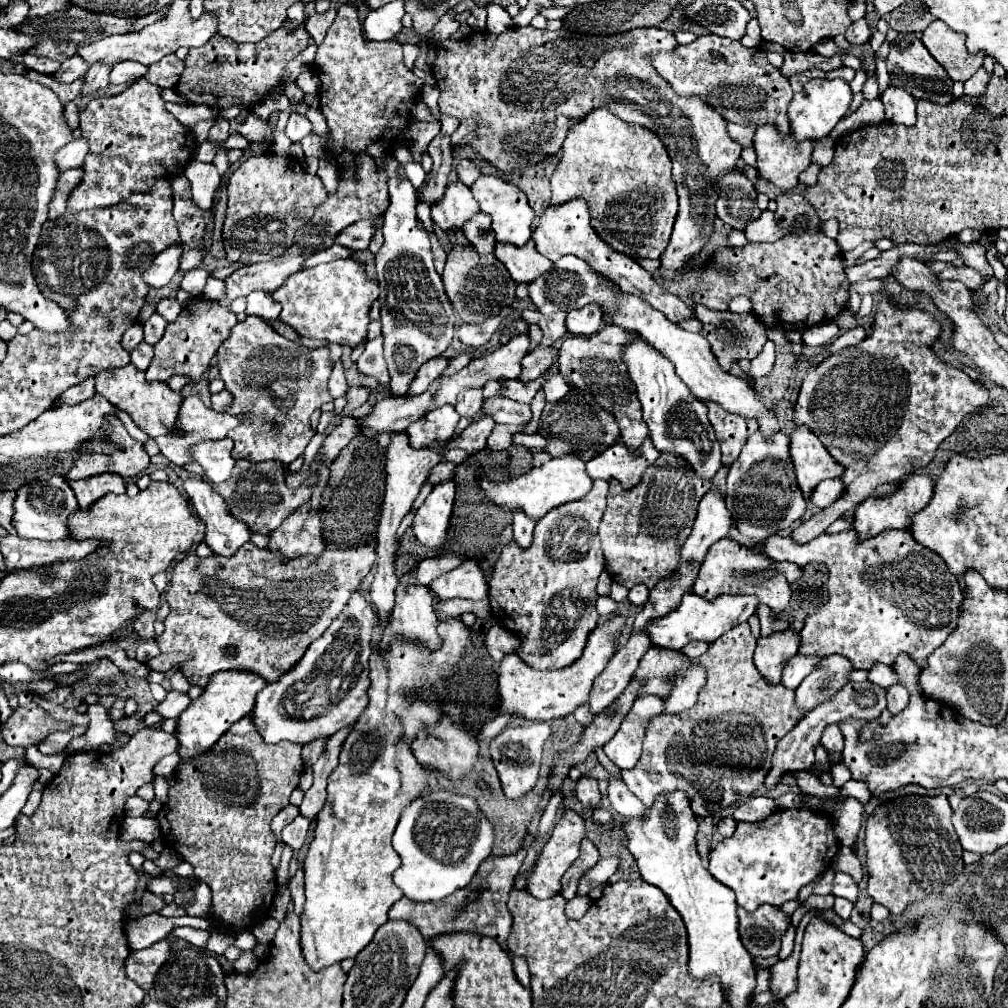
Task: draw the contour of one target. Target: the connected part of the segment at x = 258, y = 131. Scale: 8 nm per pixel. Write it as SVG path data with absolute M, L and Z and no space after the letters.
M247 113L247 117L243 119L243 123L237 127L237 133L241 133L243 137L247 137L251 143L259 143L265 135L265 131L269 129L269 125L265 121L261 121L257 115Z

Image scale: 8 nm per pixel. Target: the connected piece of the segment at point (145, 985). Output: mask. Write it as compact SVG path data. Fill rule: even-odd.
M171 937L161 939L157 943L153 943L147 949L141 951L131 951L127 961L125 961L125 973L131 981L135 981L143 991L149 991L155 975L159 971L159 967L165 963L165 959L169 957L169 943L175 941Z

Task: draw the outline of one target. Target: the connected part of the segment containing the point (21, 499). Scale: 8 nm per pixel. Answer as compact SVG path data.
M53 475L47 481L23 485L17 491L17 499L15 499L17 513L13 517L13 525L17 529L17 535L25 539L67 539L71 537L71 531L67 527L67 517L75 513L77 507L79 507L77 499L71 487L67 487L67 481L59 475Z

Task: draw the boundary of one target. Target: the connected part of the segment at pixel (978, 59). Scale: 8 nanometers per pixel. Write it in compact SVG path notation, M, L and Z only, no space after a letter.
M933 21L923 31L921 41L935 61L947 69L947 75L953 81L965 83L983 65L985 53L969 53L965 47L965 35L951 31L943 21Z

